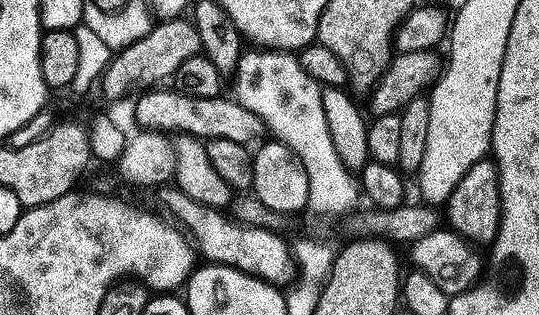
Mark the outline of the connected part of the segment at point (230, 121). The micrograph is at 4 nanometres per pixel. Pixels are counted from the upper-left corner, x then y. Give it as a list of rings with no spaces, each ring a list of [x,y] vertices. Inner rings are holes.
[[[164,89],[145,92],[143,94],[145,96],[137,100],[136,123],[139,128],[147,132],[186,134],[203,141],[228,140],[245,147],[256,140],[259,142],[262,139],[260,137],[267,132],[263,121],[237,100],[230,101],[226,97],[197,98],[177,90],[176,92],[162,90]]]

